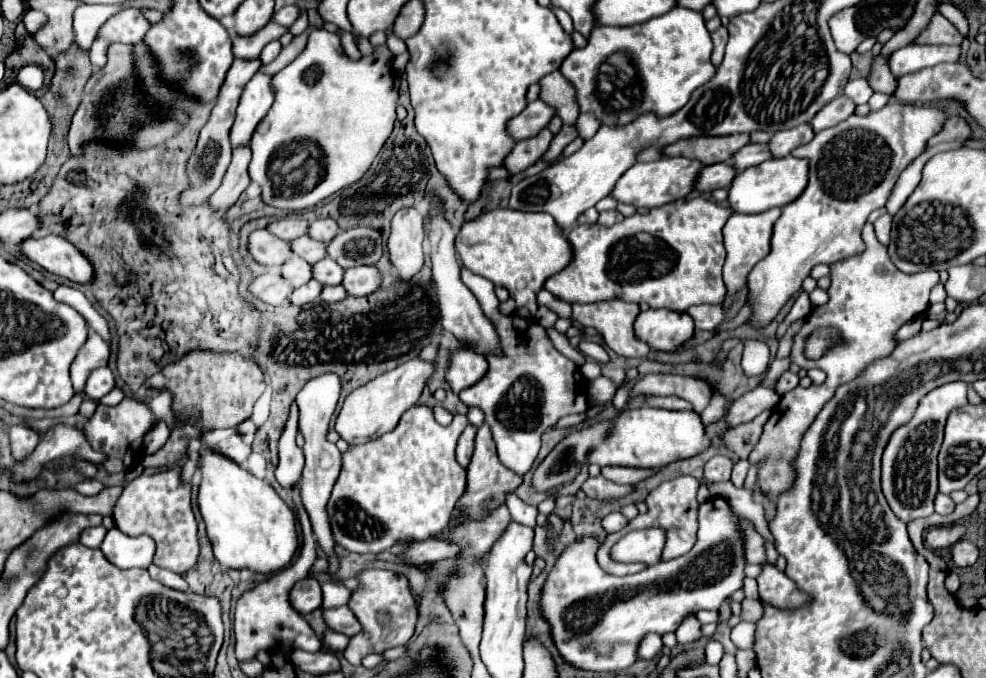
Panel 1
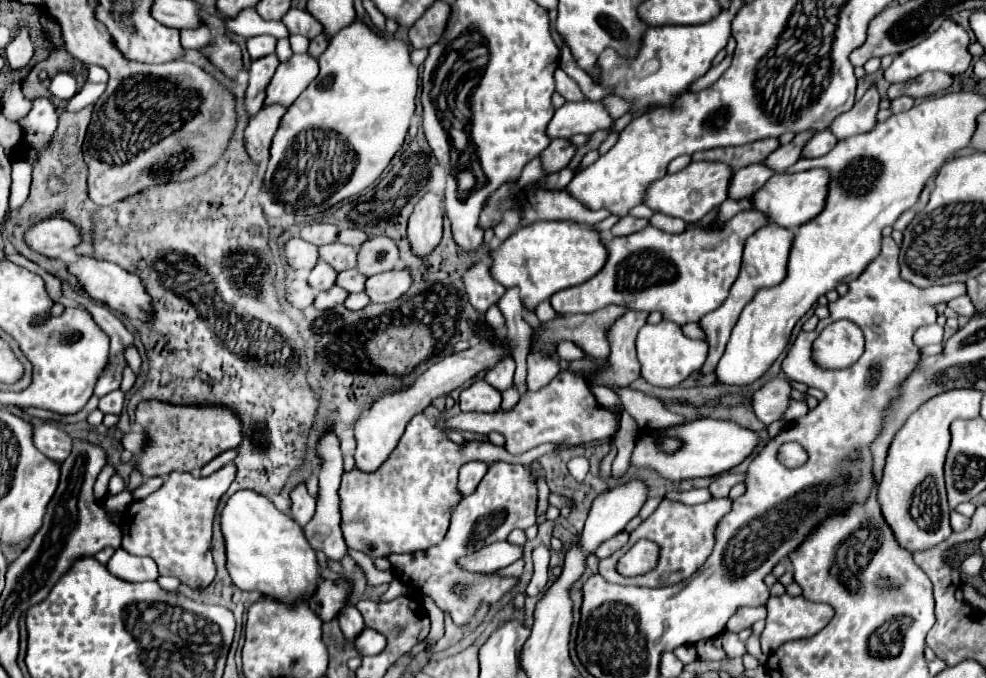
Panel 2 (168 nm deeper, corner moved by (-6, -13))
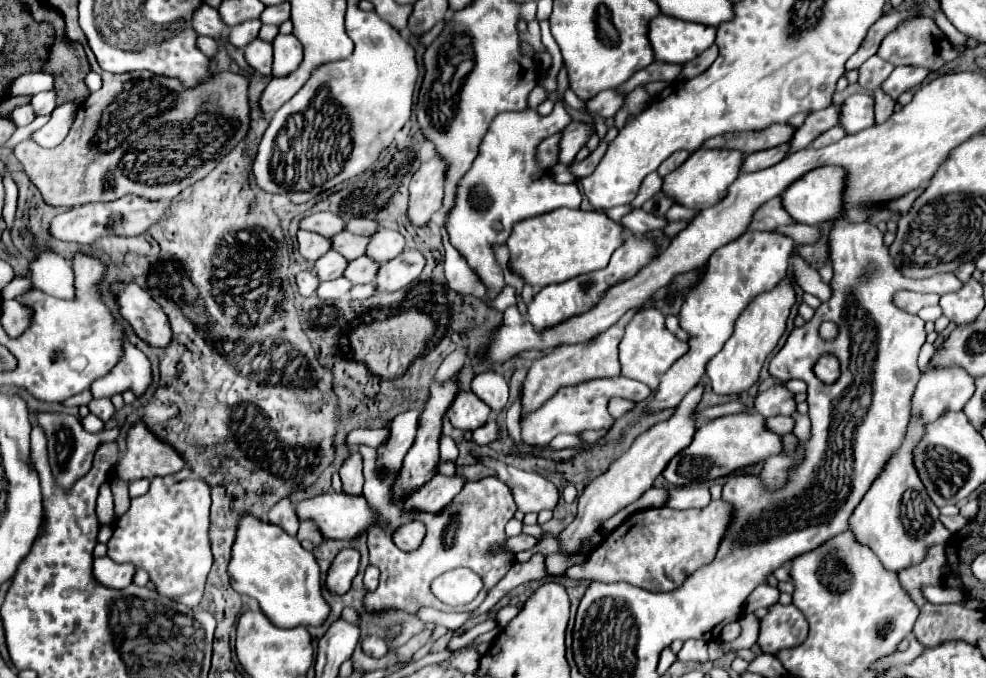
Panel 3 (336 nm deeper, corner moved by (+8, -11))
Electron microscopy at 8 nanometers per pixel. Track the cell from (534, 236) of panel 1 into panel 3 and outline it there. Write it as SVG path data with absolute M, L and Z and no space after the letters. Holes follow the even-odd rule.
M559 208L529 220L521 220L513 226L511 236L507 238L509 268L513 274L521 276L525 284L541 290L549 284L559 284L579 274L605 268L613 250L621 246L623 238L625 230L621 230L617 222L611 222L603 212Z

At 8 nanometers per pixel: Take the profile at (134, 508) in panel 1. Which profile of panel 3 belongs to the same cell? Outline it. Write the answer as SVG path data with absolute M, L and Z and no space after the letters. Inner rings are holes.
M161 476L151 480L147 494L133 498L131 508L113 522L113 536L107 542L107 556L115 562L133 562L149 572L157 592L195 608L213 564L209 550L209 484L201 478L167 484Z

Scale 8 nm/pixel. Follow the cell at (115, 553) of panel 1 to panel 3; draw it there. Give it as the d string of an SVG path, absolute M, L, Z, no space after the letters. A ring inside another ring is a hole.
M109 556L95 558L93 562L93 576L107 588L117 588L117 590L127 588L129 584L133 584L135 572L137 572L135 564L131 562L117 564Z

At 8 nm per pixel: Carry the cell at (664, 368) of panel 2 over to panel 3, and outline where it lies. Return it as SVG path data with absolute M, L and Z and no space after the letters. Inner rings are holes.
M649 306L641 308L639 314L633 316L633 320L625 326L625 336L619 344L619 362L621 362L621 374L633 380L639 380L647 384L651 390L659 386L661 376L687 352L687 342L677 340L667 328L665 328L665 316L661 310Z

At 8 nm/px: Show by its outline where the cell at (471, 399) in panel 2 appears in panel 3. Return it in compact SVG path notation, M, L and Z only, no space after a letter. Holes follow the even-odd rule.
M459 392L447 410L447 418L459 430L475 430L487 422L491 408L473 392Z

